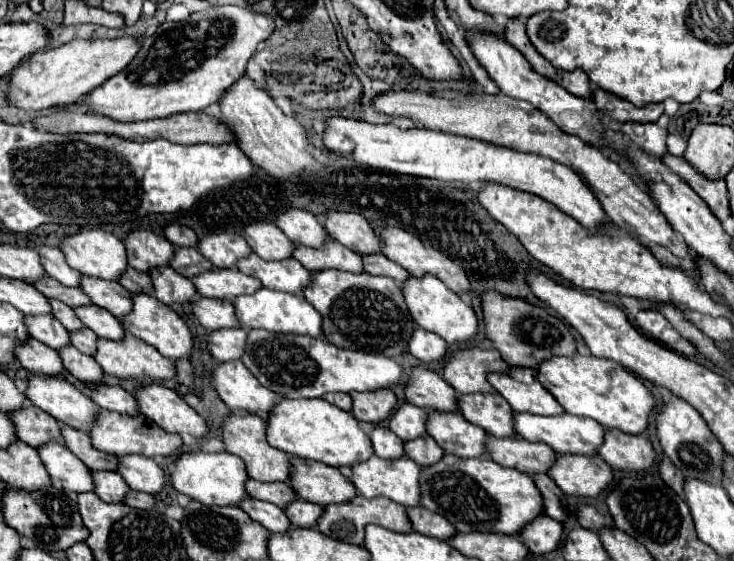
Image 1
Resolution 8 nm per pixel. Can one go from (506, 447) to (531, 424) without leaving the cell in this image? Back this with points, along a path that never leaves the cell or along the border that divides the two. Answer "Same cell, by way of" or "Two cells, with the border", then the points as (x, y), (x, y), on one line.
Two cells, with the border (519, 438), (529, 442), (542, 442), (544, 445), (550, 446), (553, 450), (555, 450), (555, 452), (558, 455)

